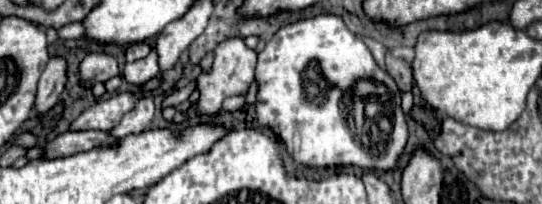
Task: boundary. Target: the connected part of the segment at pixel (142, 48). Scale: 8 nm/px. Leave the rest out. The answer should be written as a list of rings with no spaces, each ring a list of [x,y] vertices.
[[[147,42],[129,44],[129,48],[127,48],[127,60],[133,62],[133,60],[139,60],[139,58],[145,58],[149,52],[151,52],[151,46]]]

